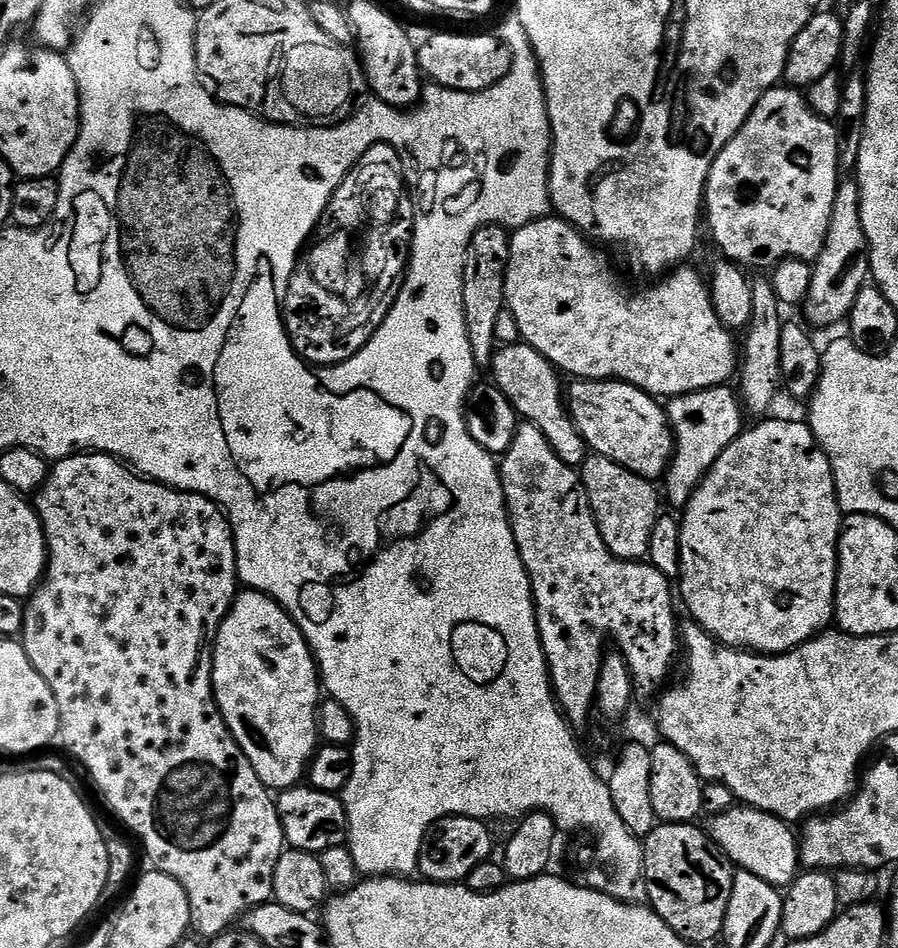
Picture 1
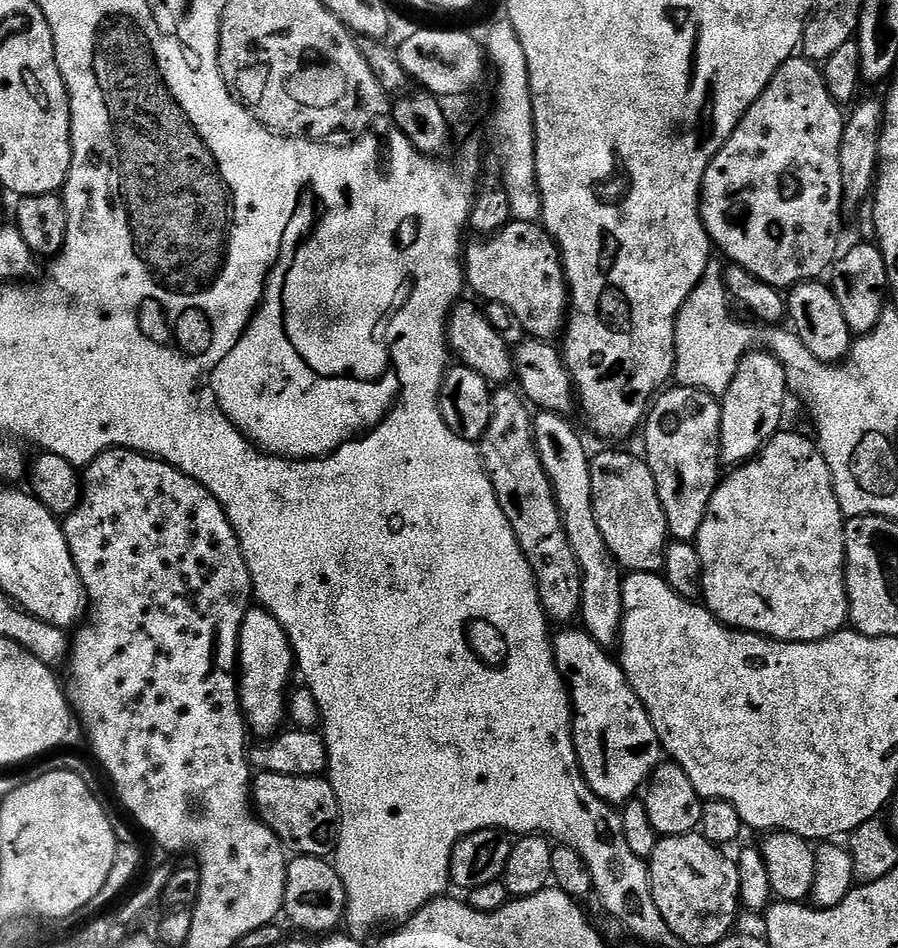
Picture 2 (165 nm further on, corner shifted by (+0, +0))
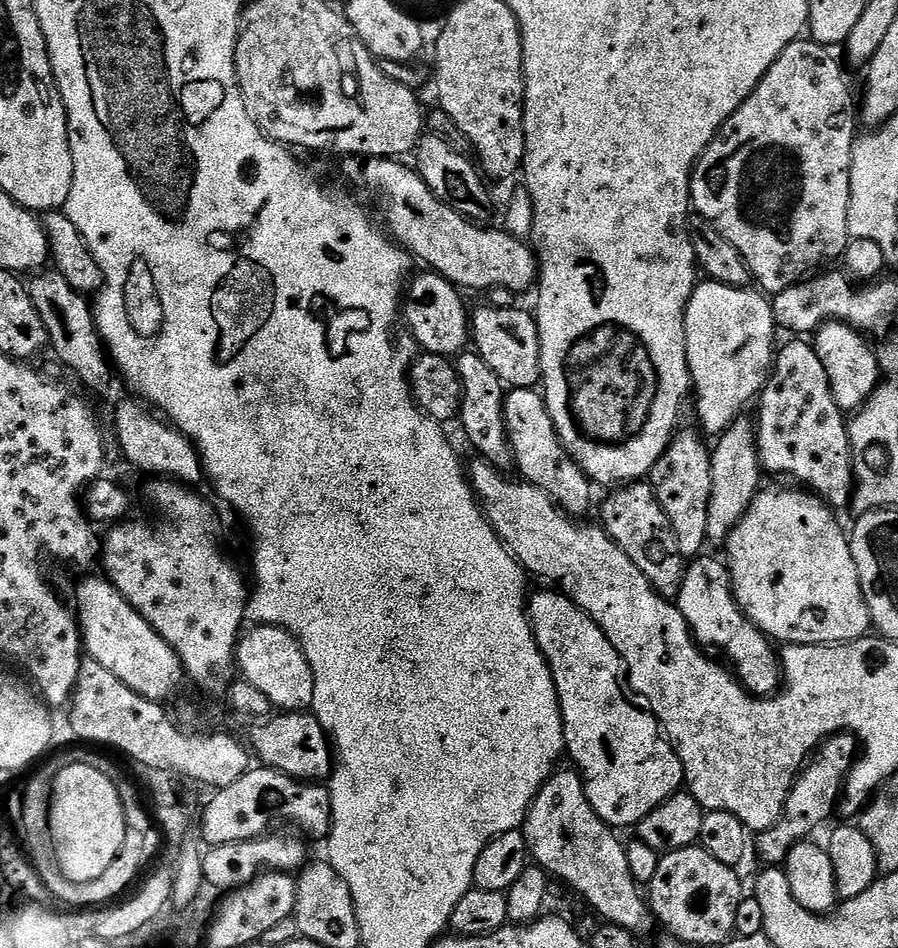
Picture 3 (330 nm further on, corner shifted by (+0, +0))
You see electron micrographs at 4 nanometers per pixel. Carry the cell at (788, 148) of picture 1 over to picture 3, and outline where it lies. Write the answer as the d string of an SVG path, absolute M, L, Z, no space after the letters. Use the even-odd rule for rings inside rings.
M808 38L795 40L788 49L770 66L770 70L762 78L760 85L748 95L746 102L730 117L720 135L712 141L712 145L700 155L700 160L692 170L692 208L695 215L703 220L709 220L742 254L746 266L752 272L752 279L765 293L775 294L785 292L787 288L795 284L803 284L817 270L823 269L827 260L839 261L848 251L850 237L848 235L848 211L850 210L850 174L852 173L852 149L858 139L856 132L856 120L852 115L857 115L858 108L852 105L852 88L848 85L848 76L844 68L831 56L831 51L826 50L825 45L817 44Z

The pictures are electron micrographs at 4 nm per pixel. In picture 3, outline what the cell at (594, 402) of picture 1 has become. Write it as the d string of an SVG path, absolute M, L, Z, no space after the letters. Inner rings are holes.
M480 308L471 313L470 324L474 329L474 348L481 360L500 379L501 385L513 388L535 389L540 384L540 331L531 311L519 312L516 308Z

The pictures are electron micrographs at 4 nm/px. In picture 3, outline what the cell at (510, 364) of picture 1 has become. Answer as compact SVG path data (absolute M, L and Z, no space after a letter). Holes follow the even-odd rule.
M424 270L421 276L413 275L406 288L406 303L402 308L402 320L413 340L425 353L441 358L456 358L470 344L470 308L464 305L461 289L441 276Z

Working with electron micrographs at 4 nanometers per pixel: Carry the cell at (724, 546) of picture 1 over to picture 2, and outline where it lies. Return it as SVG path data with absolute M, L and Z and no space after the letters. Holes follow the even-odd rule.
M781 430L771 436L764 444L759 456L739 466L723 477L716 485L710 498L710 506L706 510L706 518L695 538L698 558L702 562L702 603L708 611L716 615L716 619L730 628L738 628L741 632L755 632L758 636L767 636L770 640L779 640L790 644L809 644L815 640L824 640L835 632L841 631L849 623L848 619L848 582L844 567L844 525L846 517L838 506L836 491L832 485L830 466L826 466L826 458L820 453L815 439L799 436L796 432Z

